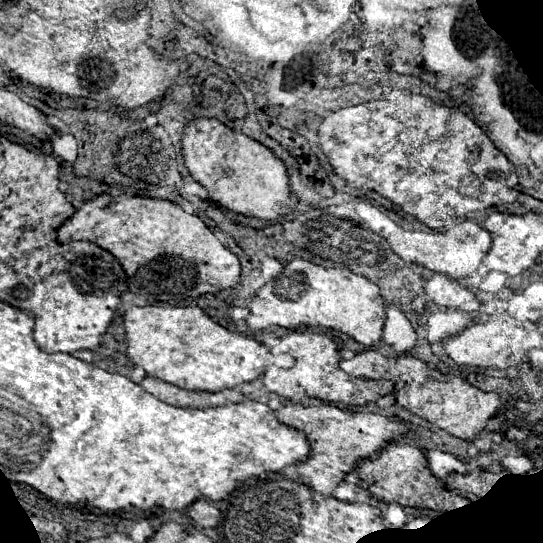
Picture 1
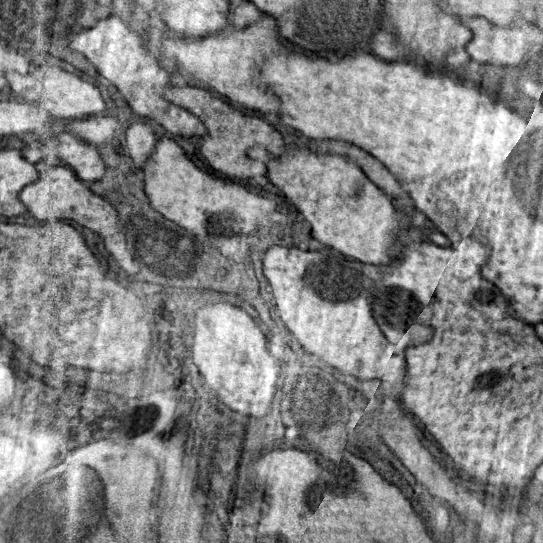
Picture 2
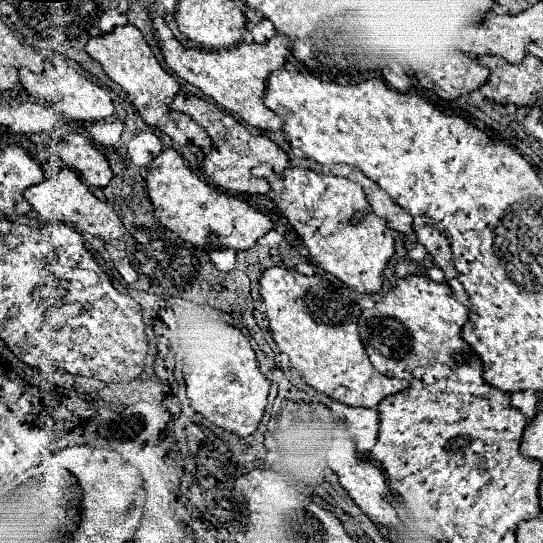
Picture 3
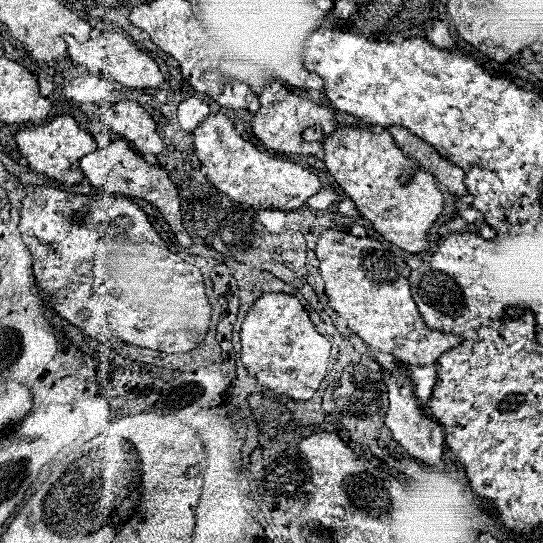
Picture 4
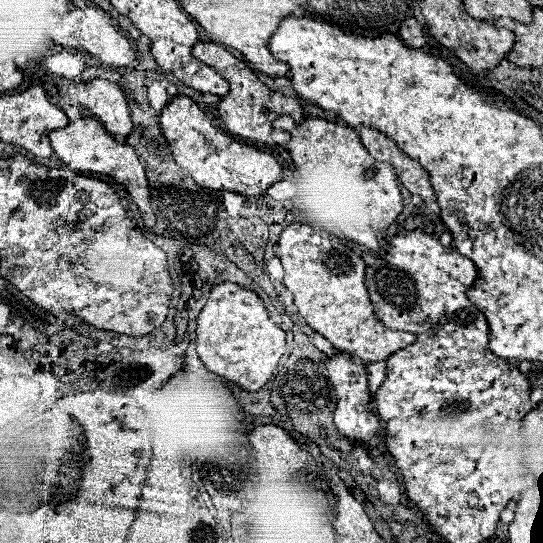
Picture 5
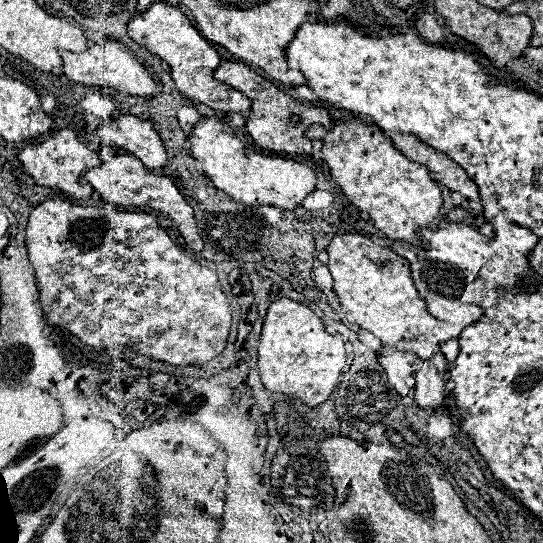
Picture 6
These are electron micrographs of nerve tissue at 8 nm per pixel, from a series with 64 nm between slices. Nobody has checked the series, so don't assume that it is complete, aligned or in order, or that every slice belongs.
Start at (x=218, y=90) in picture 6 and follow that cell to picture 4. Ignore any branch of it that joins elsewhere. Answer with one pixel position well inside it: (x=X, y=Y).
(x=170, y=22)

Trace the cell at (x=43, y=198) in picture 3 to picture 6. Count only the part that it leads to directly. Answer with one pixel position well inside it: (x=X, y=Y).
(x=123, y=181)

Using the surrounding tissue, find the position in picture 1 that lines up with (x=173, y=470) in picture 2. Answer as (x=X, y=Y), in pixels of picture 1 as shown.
(x=245, y=40)

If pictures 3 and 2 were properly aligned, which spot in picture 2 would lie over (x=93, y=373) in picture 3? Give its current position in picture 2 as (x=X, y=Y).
(x=105, y=368)

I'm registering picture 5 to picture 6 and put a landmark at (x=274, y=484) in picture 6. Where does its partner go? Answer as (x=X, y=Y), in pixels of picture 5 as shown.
(x=199, y=465)

